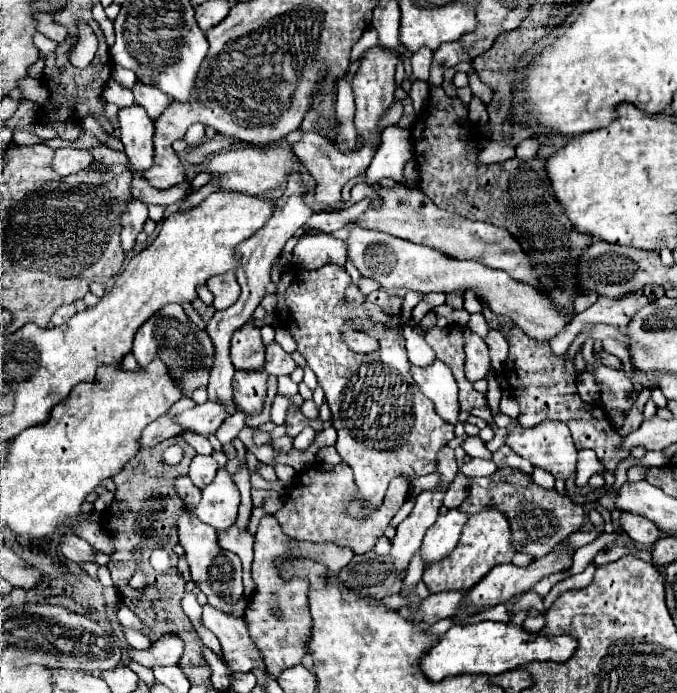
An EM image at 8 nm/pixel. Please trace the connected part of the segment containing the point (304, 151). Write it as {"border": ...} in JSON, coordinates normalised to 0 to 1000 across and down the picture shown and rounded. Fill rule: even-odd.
{"border":[[[449,190],[449,196],[431,211],[434,222],[440,225],[440,231],[452,240],[452,245],[467,257],[470,263],[470,274],[467,274],[467,289],[473,291],[482,291],[482,294],[490,294],[496,297],[499,289],[502,289],[502,271],[535,251],[538,242],[544,242],[544,237],[549,234],[552,222],[555,222],[555,214],[549,208],[538,208],[529,219],[502,219],[499,214],[493,214],[487,205],[482,205],[473,193],[464,193],[464,190]]]}

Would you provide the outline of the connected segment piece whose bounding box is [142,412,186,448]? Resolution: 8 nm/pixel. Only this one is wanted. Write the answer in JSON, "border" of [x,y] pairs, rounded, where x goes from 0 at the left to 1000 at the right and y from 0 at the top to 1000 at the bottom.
{"border":[[[245,595],[239,597],[236,603],[230,603],[216,620],[213,620],[213,629],[210,629],[210,646],[222,646],[222,644],[230,644],[248,632],[257,632],[257,629],[266,629],[272,626],[275,618],[269,612],[260,612],[257,606],[257,597]]]}

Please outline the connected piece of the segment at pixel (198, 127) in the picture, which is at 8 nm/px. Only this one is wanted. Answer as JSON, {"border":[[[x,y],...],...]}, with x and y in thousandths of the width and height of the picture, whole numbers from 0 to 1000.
{"border":[[[287,179],[287,182],[281,182],[278,190],[275,190],[275,205],[278,205],[281,211],[298,208],[298,205],[301,205],[301,190],[304,190],[304,182],[301,182],[301,179]]]}

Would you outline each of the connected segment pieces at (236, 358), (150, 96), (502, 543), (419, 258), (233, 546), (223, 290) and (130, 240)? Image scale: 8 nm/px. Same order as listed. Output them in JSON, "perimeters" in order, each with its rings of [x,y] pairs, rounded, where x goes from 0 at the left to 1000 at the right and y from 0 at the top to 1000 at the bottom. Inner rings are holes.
{"perimeters":[[[[369,462],[366,468],[360,468],[355,476],[346,479],[343,485],[343,525],[349,534],[387,534],[390,531],[390,494],[384,485],[384,473],[372,468],[375,462]]],[[[201,115],[195,133],[198,133],[201,150],[213,153],[225,173],[230,173],[242,162],[242,156],[248,153],[248,139],[227,121],[213,121],[213,118]]],[[[721,733],[715,739],[694,745],[694,750],[685,756],[682,773],[679,773],[671,797],[665,797],[665,802],[635,814],[632,823],[626,823],[623,837],[629,840],[629,846],[635,848],[638,857],[659,854],[659,851],[694,851],[730,817],[753,811],[756,802],[759,802],[759,797],[756,797],[756,785],[753,785],[750,753],[744,750],[744,745],[739,745],[739,739],[733,739],[730,733]]],[[[514,323],[511,332],[517,338],[511,346],[514,375],[523,378],[523,384],[532,390],[535,398],[558,404],[561,413],[573,421],[614,418],[623,424],[632,424],[632,421],[662,424],[674,418],[688,421],[691,416],[697,416],[712,436],[721,436],[730,453],[756,459],[762,470],[768,470],[768,476],[774,476],[780,485],[792,491],[815,491],[842,468],[842,459],[824,450],[812,430],[806,430],[789,413],[759,404],[753,395],[742,390],[721,387],[700,375],[674,375],[653,367],[650,361],[612,352],[585,341],[570,341],[567,335],[541,332],[526,323]]],[[[349,756],[340,759],[337,765],[322,768],[322,788],[328,794],[340,794],[355,805],[359,818],[359,844],[360,860],[368,867],[377,856],[378,846],[371,833],[372,805],[372,785],[375,785],[375,773],[363,765],[355,765]]],[[[334,392],[334,395],[325,395],[325,398],[313,398],[307,404],[307,416],[316,424],[316,444],[319,447],[337,444],[355,427],[355,413],[349,407],[346,392]]],[[[195,289],[180,309],[180,358],[189,367],[201,349],[201,341],[210,335],[213,320],[219,317],[219,297],[204,289]]]]}

